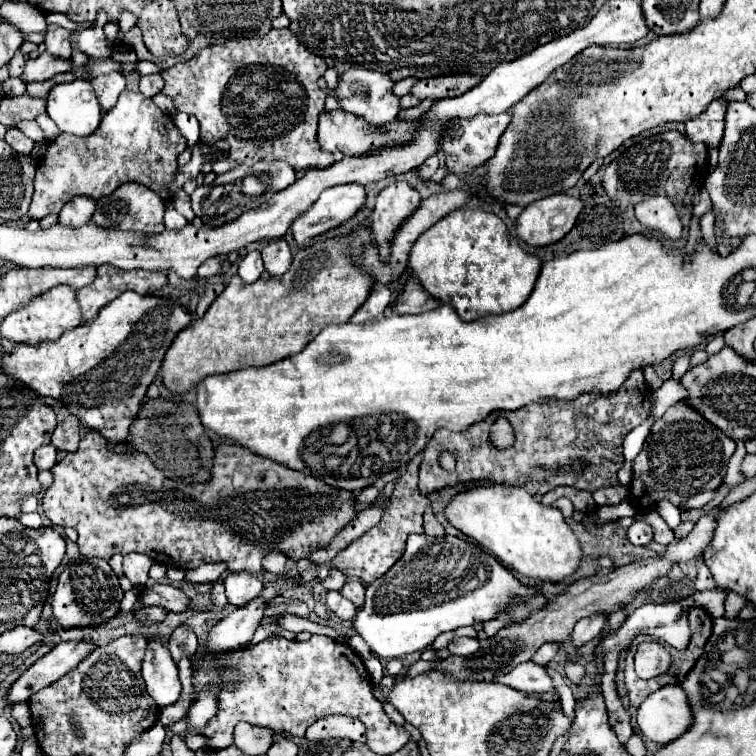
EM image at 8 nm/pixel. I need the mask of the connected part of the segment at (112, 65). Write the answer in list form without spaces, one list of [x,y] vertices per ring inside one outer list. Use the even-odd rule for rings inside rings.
[[[112,58],[90,59],[87,66],[87,80],[90,81],[99,75],[113,71],[121,71],[121,64]]]

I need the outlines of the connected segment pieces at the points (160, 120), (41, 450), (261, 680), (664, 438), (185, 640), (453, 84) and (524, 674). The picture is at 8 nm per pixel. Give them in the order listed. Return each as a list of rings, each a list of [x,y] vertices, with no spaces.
[[[123,90],[115,108],[103,116],[101,126],[97,128],[97,132],[93,132],[93,136],[81,138],[81,136],[73,136],[73,134],[59,134],[57,140],[53,140],[49,144],[43,162],[37,164],[35,192],[33,192],[33,202],[31,202],[27,216],[41,220],[47,214],[57,214],[57,212],[61,212],[63,204],[67,200],[71,200],[73,196],[91,196],[91,198],[99,200],[99,198],[115,192],[125,182],[145,184],[147,188],[161,194],[163,200],[169,200],[171,196],[165,192],[165,188],[173,180],[177,166],[179,166],[177,156],[185,148],[187,148],[187,142],[185,142],[183,134],[179,132],[179,128],[175,126],[175,122],[169,114],[161,112],[153,104],[153,100],[147,96],[141,96],[141,92]]]
[[[53,444],[39,446],[35,450],[35,466],[39,470],[51,470],[53,464],[55,464],[55,456],[57,456],[57,448]]]
[[[313,634],[305,642],[297,642],[297,640],[293,642],[287,638],[267,638],[259,644],[255,644],[253,648],[241,648],[241,650],[235,650],[229,654],[219,654],[219,656],[209,656],[201,648],[201,658],[195,668],[197,670],[193,674],[193,686],[195,686],[193,700],[201,692],[201,688],[205,688],[207,684],[213,690],[219,690],[219,712],[215,718],[209,720],[207,728],[203,730],[203,734],[209,736],[209,740],[213,740],[213,744],[217,744],[217,746],[231,744],[231,732],[233,732],[235,724],[241,720],[245,720],[253,726],[259,726],[259,728],[271,728],[275,734],[303,736],[305,730],[315,720],[329,716],[329,714],[345,714],[345,716],[353,716],[353,718],[361,720],[369,734],[369,748],[377,754],[395,754],[411,738],[409,732],[403,730],[403,726],[391,724],[391,720],[387,718],[387,714],[381,708],[381,702],[373,696],[373,684],[369,680],[369,674],[365,670],[361,656],[357,652],[353,652],[353,648],[349,644],[337,642],[329,636]]]
[[[677,402],[675,406],[671,406],[661,420],[657,420],[651,428],[651,434],[647,436],[641,454],[633,460],[633,502],[639,510],[649,510],[653,506],[657,506],[663,498],[667,498],[671,504],[675,504],[677,508],[683,506],[685,500],[689,500],[689,496],[693,496],[695,492],[705,492],[705,490],[715,490],[721,486],[721,474],[719,474],[719,462],[721,466],[725,466],[729,462],[729,458],[735,452],[735,442],[725,436],[719,428],[713,428],[713,424],[709,424],[699,412],[695,412],[693,408],[687,408],[683,402]]]
[[[179,626],[179,628],[175,628],[175,630],[173,630],[173,634],[171,634],[171,638],[169,638],[167,648],[169,648],[169,652],[171,652],[171,656],[173,656],[175,664],[179,664],[179,660],[181,660],[183,656],[187,656],[189,660],[193,660],[193,658],[195,658],[195,654],[197,654],[199,644],[197,644],[195,634],[193,634],[189,628]]]
[[[455,74],[455,76],[439,76],[439,78],[429,78],[429,80],[419,80],[413,88],[411,88],[411,96],[425,100],[425,98],[433,98],[433,100],[441,100],[441,98],[451,98],[451,96],[461,96],[467,90],[471,90],[473,86],[477,86],[481,82],[479,76],[473,74]]]
[[[533,662],[519,664],[509,674],[497,678],[495,682],[511,686],[511,688],[521,690],[521,692],[547,692],[553,696],[557,694],[557,688],[553,686],[553,680],[547,674],[547,670],[543,666],[533,664]]]

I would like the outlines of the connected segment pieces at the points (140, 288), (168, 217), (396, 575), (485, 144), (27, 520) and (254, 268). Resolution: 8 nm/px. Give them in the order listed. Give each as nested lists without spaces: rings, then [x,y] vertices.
[[[97,266],[95,280],[77,290],[77,304],[81,308],[81,322],[97,318],[99,310],[111,300],[121,296],[125,290],[133,290],[143,296],[159,294],[167,284],[167,274],[149,270],[121,270],[117,266]]]
[[[165,210],[165,228],[167,230],[181,230],[187,226],[187,220],[177,210]]]
[[[411,534],[405,554],[395,566],[367,586],[365,604],[353,620],[355,632],[381,660],[401,658],[427,648],[441,632],[473,622],[485,622],[505,608],[511,598],[537,592],[523,586],[491,554],[455,536]]]
[[[509,112],[497,114],[497,116],[481,114],[481,116],[475,116],[473,120],[453,122],[445,130],[443,140],[441,140],[441,150],[445,152],[445,162],[449,166],[449,172],[467,172],[469,174],[473,168],[477,168],[485,160],[489,160],[495,154],[499,136],[505,132],[505,128],[507,128],[509,122],[511,122],[511,114]]]
[[[37,512],[21,514],[21,516],[17,516],[15,520],[17,520],[19,524],[23,524],[25,528],[41,528],[41,524],[43,524],[43,520],[41,520],[41,516],[39,516]]]
[[[253,250],[249,252],[241,262],[239,262],[239,276],[243,278],[243,282],[255,282],[259,280],[261,272],[263,272],[263,260],[261,260],[261,252]]]

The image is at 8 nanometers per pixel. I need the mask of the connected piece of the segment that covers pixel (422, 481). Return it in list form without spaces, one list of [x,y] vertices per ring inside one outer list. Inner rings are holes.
[[[637,368],[625,380],[621,390],[603,396],[601,392],[581,394],[575,400],[549,400],[545,404],[529,404],[529,408],[519,408],[515,412],[501,410],[513,430],[515,444],[501,450],[491,444],[489,428],[491,424],[473,424],[465,432],[437,430],[423,450],[423,462],[419,470],[419,488],[447,488],[465,482],[493,482],[521,486],[529,494],[537,488],[557,488],[557,486],[575,486],[579,490],[595,492],[605,486],[617,484],[617,468],[611,460],[623,460],[623,438],[637,424],[641,424],[651,406],[651,390],[643,380],[643,372]],[[441,450],[449,450],[457,458],[455,472],[445,472],[437,456]],[[573,460],[585,460],[589,466],[575,474],[569,470]]]

